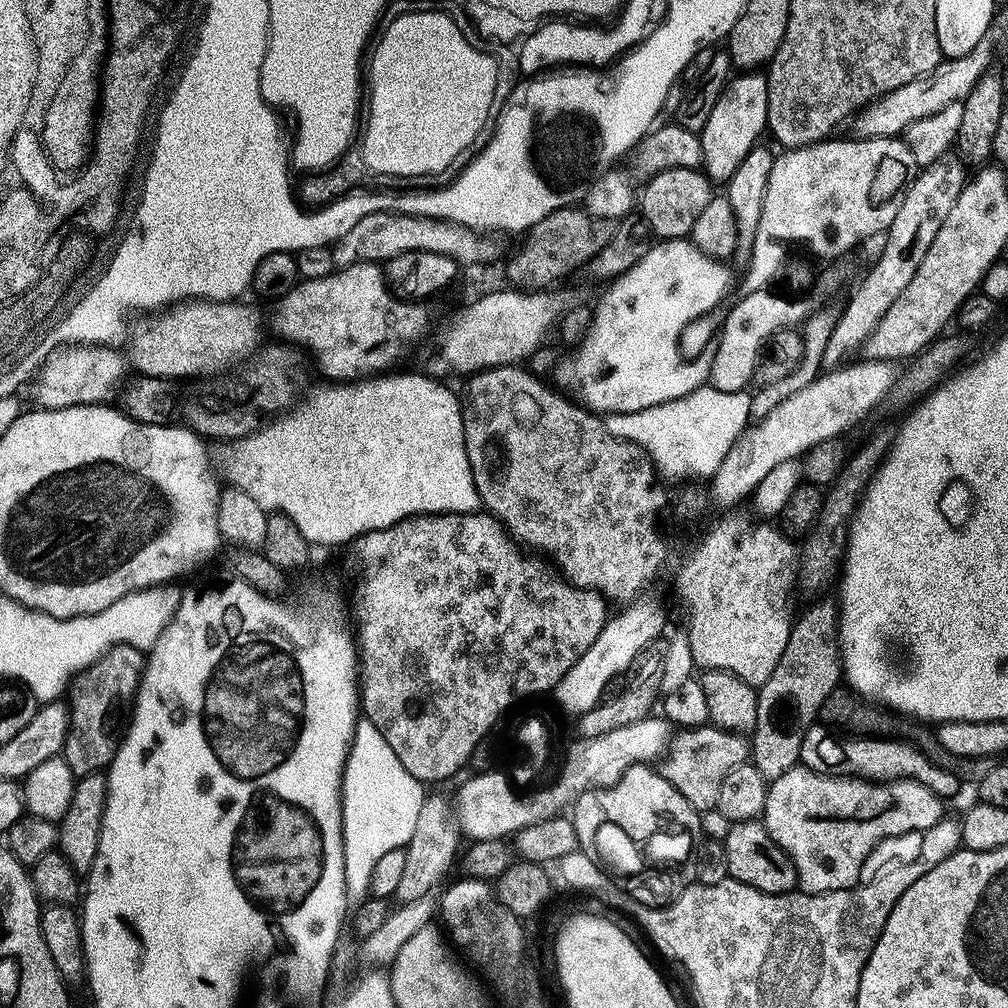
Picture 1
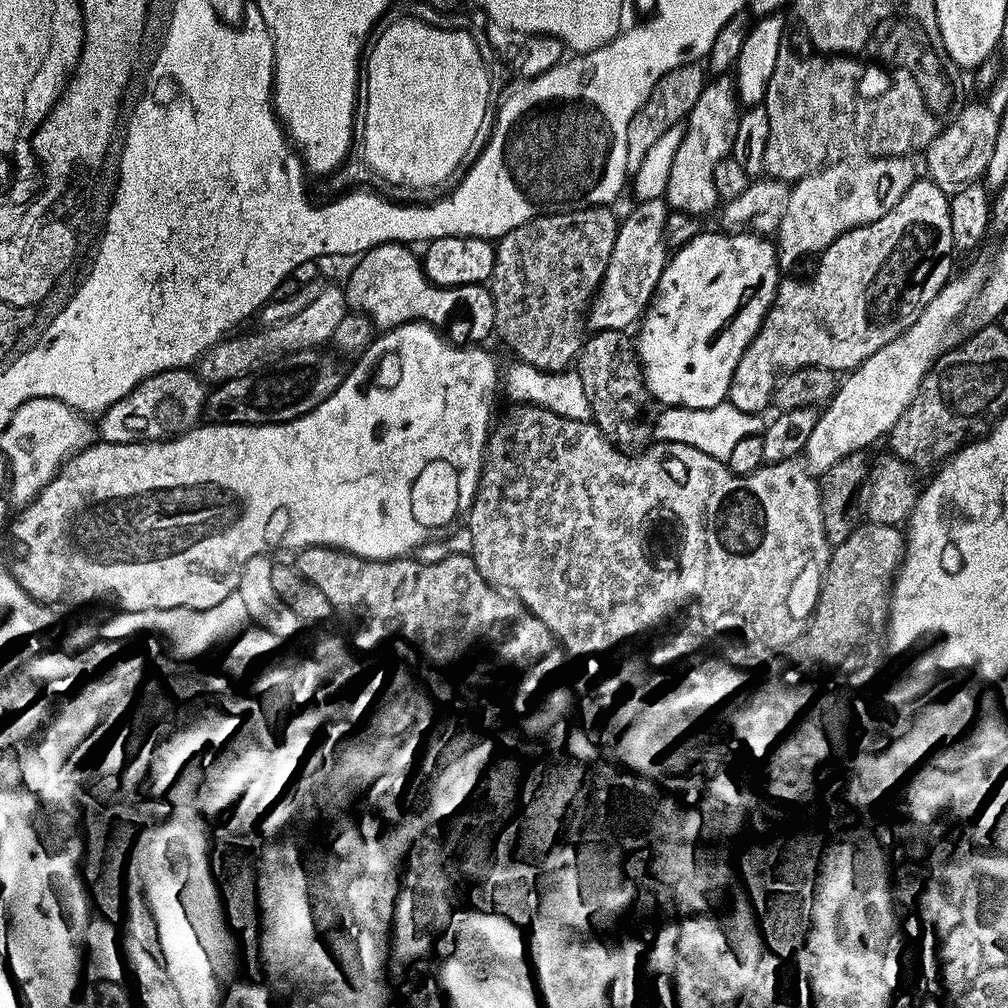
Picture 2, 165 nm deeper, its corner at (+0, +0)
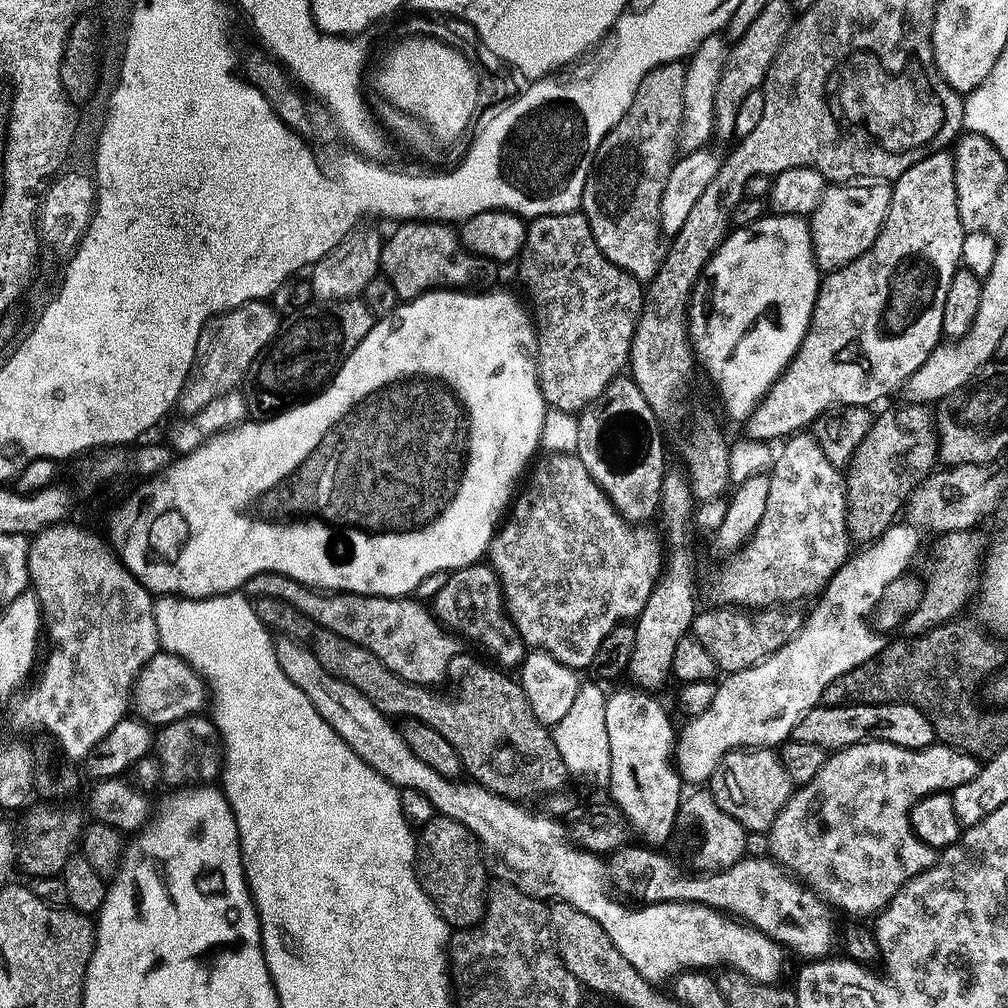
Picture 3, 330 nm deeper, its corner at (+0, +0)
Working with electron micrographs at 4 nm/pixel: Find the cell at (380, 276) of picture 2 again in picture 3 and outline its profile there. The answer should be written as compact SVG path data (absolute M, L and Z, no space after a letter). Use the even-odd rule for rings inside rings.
M405 220L397 223L380 249L380 272L388 277L397 297L407 302L437 290L488 290L496 280L498 265L490 258L461 248L459 235L447 223Z

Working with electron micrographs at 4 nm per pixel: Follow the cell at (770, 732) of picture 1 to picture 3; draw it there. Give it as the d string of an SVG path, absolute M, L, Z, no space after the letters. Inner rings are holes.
M979 531L946 532L935 537L936 545L932 548L932 557L928 560L928 577L923 577L924 593L921 601L902 624L903 631L910 636L929 632L945 624L947 620L959 617L960 612L972 595L977 595L978 581L982 576L982 553L986 543L979 536Z

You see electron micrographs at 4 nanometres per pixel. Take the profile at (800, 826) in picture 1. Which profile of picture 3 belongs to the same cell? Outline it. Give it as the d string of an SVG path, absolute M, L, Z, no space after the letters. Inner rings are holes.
M873 738L864 740L861 744L850 748L833 751L829 755L826 766L822 770L818 770L818 776L810 782L799 785L793 791L788 800L788 805L784 807L783 811L780 812L779 818L776 819L776 823L772 825L770 829L770 833L774 838L772 856L783 864L793 876L799 878L807 887L819 893L829 905L835 906L837 904L844 911L853 912L854 915L860 916L856 918L868 918L864 916L872 915L872 917L875 917L888 907L888 903L900 893L905 884L909 884L918 874L922 874L928 868L932 868L937 862L937 849L932 848L927 842L921 840L914 831L912 813L916 803L935 792L951 793L953 788L957 788L958 785L974 779L980 773L981 767L981 761L977 757L965 752L959 752L957 748L951 748L939 742L932 744L929 748L903 748L897 744L892 745L889 740Z

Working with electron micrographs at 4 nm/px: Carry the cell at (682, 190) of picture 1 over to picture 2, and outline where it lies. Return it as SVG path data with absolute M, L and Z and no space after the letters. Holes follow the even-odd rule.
M713 75L698 94L698 102L689 110L683 121L684 137L678 142L674 162L670 165L670 176L666 178L663 199L674 212L685 212L704 218L707 212L718 208L718 197L714 188L715 166L731 157L734 134L738 134L738 122L742 108L736 99L736 81L731 75Z

